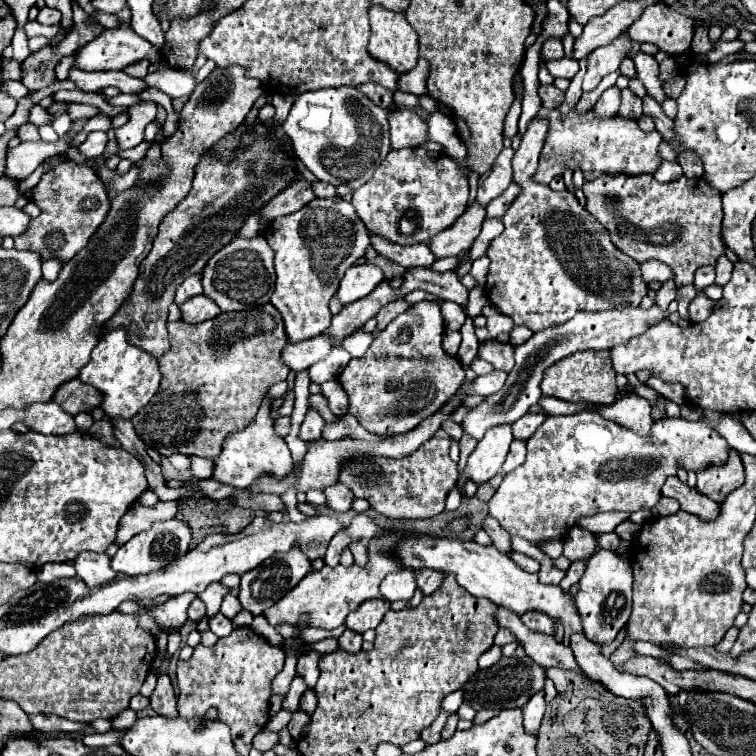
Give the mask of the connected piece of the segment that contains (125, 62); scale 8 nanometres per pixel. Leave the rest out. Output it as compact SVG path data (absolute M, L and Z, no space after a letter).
M130 26L104 30L76 54L76 66L82 70L124 70L138 60L160 62L160 48L138 36Z

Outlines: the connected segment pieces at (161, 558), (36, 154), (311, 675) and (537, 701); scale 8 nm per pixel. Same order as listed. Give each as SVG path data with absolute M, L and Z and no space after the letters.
M174 518L174 520L164 520L164 522L154 522L150 530L130 538L126 544L120 546L120 550L116 552L116 556L112 558L112 570L116 572L124 572L128 576L136 576L136 574L146 574L146 572L154 572L158 568L164 568L166 564L178 560L178 556L184 556L188 552L188 544L190 544L190 526L184 524L182 520Z
M88 118L74 120L68 134L60 136L56 142L42 142L42 140L40 142L22 142L20 146L12 148L6 158L6 172L4 174L18 178L18 180L28 178L40 162L44 162L50 156L64 154L72 146L72 140L76 138L76 134L82 132L86 122L88 122Z
M306 650L306 652L302 652L300 658L298 658L298 668L296 668L296 672L298 672L300 676L304 676L308 688L314 688L314 684L316 684L316 680L318 680L318 660L320 660L320 658L322 658L322 654L316 652L316 650Z
M538 692L538 696L530 698L528 704L522 708L522 712L524 712L524 726L526 726L528 732L538 734L544 710L546 710L546 698L544 698L544 692Z

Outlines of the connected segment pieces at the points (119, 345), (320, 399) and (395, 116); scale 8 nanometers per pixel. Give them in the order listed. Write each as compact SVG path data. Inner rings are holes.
M110 328L102 332L100 342L92 352L92 360L78 374L78 380L94 386L102 394L100 408L104 410L104 416L108 420L114 418L132 420L158 392L160 378L162 378L158 360L142 352L142 348L130 344L128 334L130 334L128 328Z
M310 394L308 404L310 404L310 408L314 408L316 412L322 412L322 418L324 418L324 420L330 420L330 422L332 422L332 420L336 418L336 416L332 414L330 406L328 406L326 396L322 396L322 394Z
M414 110L390 112L390 146L392 148L416 148L426 142L426 124Z

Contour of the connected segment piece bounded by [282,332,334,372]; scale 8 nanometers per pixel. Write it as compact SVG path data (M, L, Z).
M324 332L312 336L310 340L300 340L298 344L288 344L282 352L284 364L288 364L294 372L310 368L314 362L326 358L332 352L332 340Z

